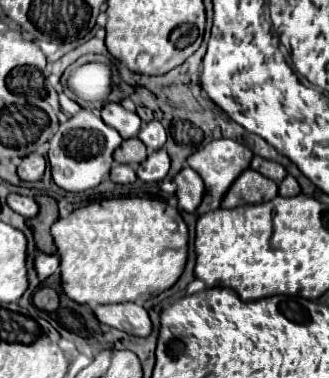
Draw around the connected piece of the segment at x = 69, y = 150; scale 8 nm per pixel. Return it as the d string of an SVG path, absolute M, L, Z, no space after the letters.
M80 110L68 122L60 124L58 132L50 142L48 162L52 168L52 180L66 192L84 192L96 188L108 174L112 166L112 154L122 144L120 134L106 126L102 118L94 116L90 110Z

